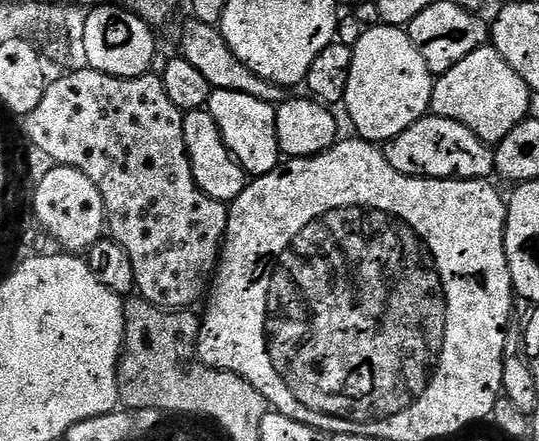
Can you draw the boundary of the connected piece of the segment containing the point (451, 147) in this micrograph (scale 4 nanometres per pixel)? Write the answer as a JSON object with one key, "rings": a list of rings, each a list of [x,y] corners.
{"rings":[[[426,115],[407,127],[395,139],[384,142],[383,152],[387,163],[408,177],[434,177],[444,181],[475,181],[488,178],[494,172],[494,150],[479,139],[475,131],[436,115]]]}

